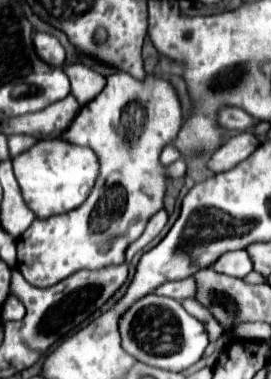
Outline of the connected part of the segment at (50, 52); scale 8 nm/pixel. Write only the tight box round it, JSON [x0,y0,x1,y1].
[34,33,66,67]

